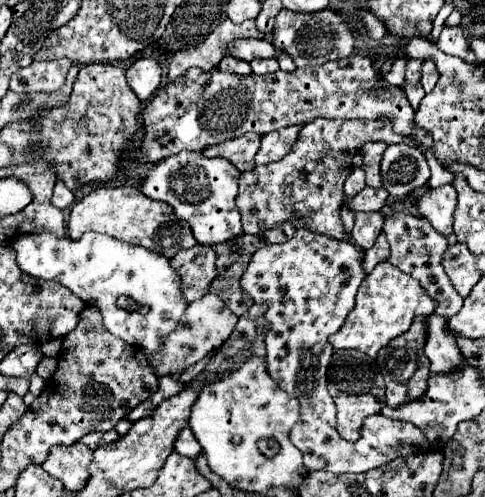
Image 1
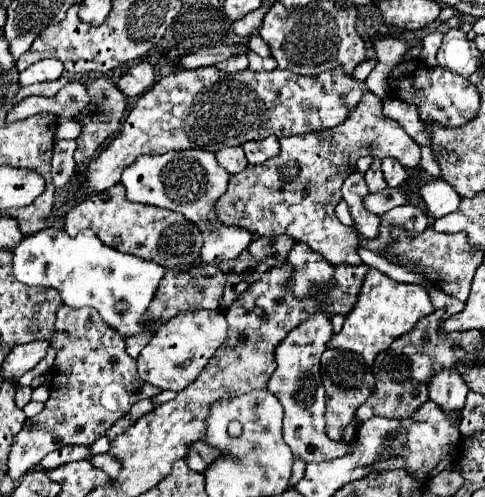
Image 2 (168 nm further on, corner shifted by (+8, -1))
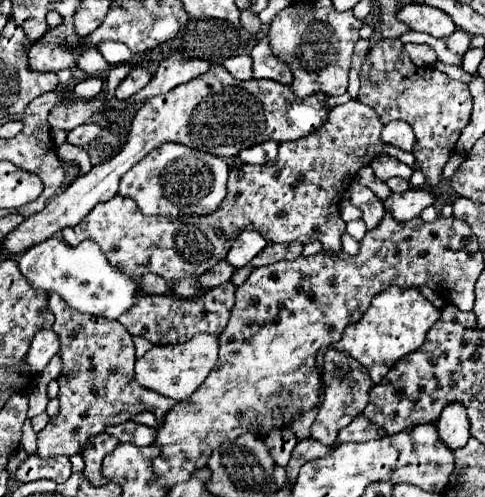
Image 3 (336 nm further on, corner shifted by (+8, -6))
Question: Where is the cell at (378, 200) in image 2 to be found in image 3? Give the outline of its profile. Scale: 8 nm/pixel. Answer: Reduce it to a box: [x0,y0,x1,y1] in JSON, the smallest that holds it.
[384,189,436,221]

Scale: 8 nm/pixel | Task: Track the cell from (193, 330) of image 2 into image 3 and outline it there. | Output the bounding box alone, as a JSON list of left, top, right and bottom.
[134,333,218,401]

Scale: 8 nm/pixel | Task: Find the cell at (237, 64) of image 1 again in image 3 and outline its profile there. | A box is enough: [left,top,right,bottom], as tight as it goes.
[222,55,252,81]

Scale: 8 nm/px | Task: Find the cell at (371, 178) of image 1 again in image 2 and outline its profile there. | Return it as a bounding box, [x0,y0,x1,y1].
[364,158,388,192]

